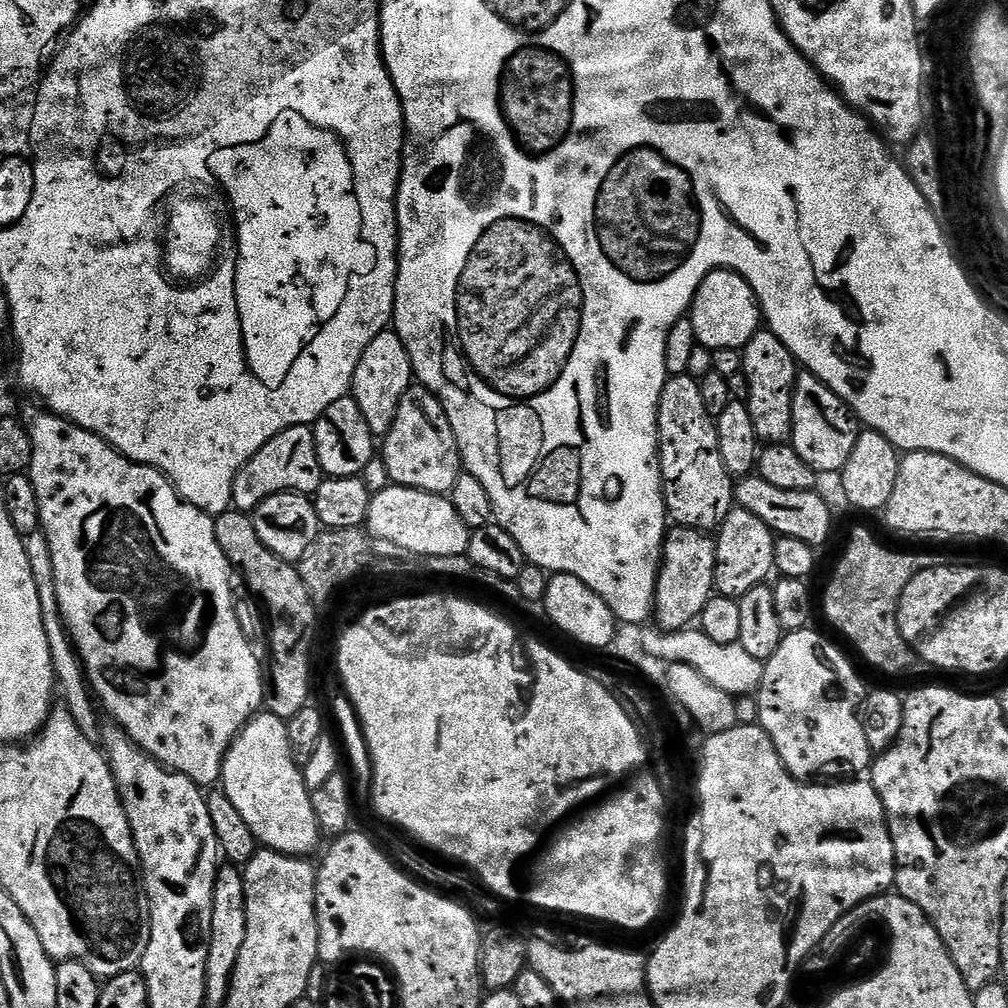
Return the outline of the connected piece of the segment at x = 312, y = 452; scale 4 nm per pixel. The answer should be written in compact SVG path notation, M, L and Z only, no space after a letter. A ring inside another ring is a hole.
M309 425L294 426L290 430L282 430L242 470L236 475L232 491L232 508L237 512L251 514L266 498L278 495L279 492L297 492L315 494L318 486L326 479L318 462L316 449L316 433Z

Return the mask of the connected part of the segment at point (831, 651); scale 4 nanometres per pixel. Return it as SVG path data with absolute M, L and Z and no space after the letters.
M812 631L787 633L781 639L778 650L774 650L772 657L764 664L764 677L758 689L758 723L774 742L784 769L795 780L808 782L813 778L852 778L867 773L874 760L860 721L866 687L860 681L855 666L826 637Z

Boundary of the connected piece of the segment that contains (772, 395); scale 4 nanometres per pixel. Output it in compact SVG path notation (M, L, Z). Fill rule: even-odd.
M761 330L750 338L750 342L742 349L744 358L743 374L750 386L750 394L747 398L750 418L754 418L754 430L756 439L765 445L787 444L792 438L792 411L794 410L794 390L798 379L798 365L796 357L783 342L770 330Z

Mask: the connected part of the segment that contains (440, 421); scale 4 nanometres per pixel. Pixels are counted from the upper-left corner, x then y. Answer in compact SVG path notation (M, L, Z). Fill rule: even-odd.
M413 386L402 394L394 424L382 437L382 455L392 484L423 492L451 493L462 471L458 442L442 402L428 388ZM384 448L384 449L383 449Z

